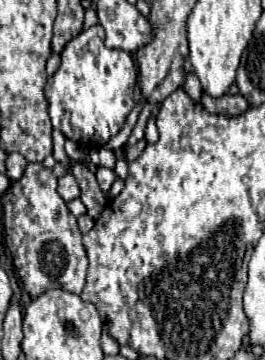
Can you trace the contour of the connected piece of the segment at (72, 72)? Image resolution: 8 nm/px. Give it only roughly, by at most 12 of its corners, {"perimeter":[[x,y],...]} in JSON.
{"perimeter":[[81,31],[45,83],[51,123],[103,147],[133,109],[135,67]]}

